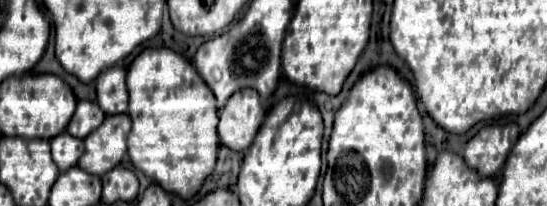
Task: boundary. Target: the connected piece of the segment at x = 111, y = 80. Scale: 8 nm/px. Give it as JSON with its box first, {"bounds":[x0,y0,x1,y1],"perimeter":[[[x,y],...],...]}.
{"bounds":[95,66,127,116],"perimeter":[[[113,66],[101,72],[95,84],[97,84],[97,104],[99,108],[103,108],[107,116],[127,112],[127,86],[123,68]]]}

